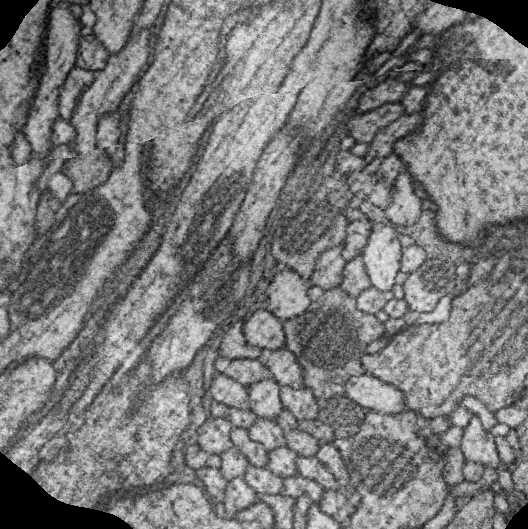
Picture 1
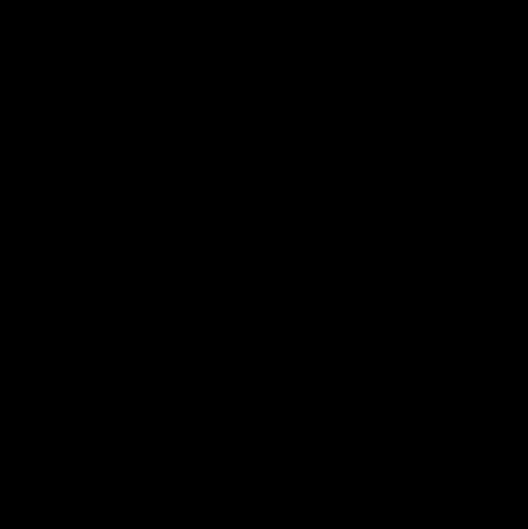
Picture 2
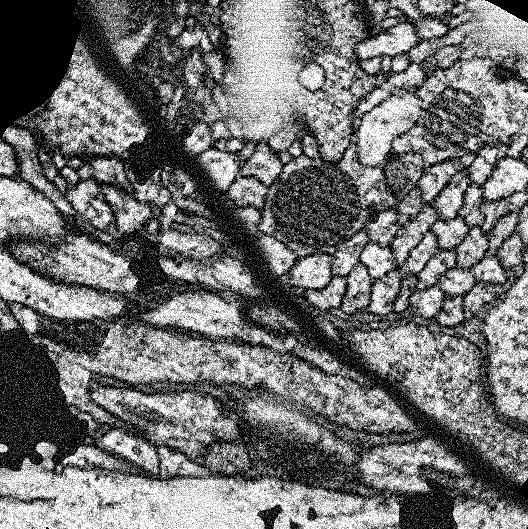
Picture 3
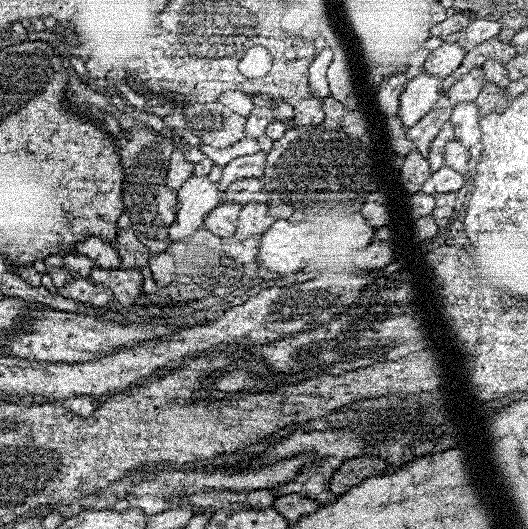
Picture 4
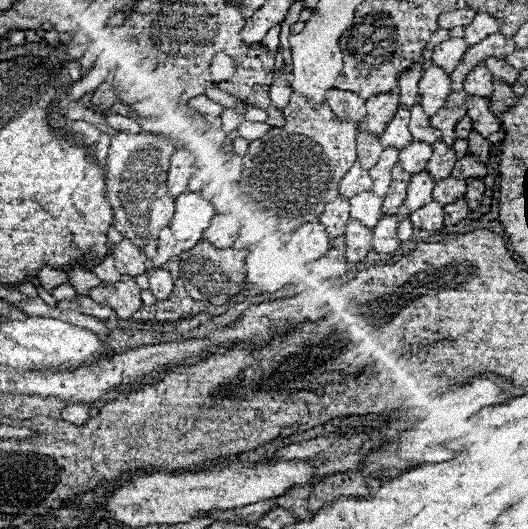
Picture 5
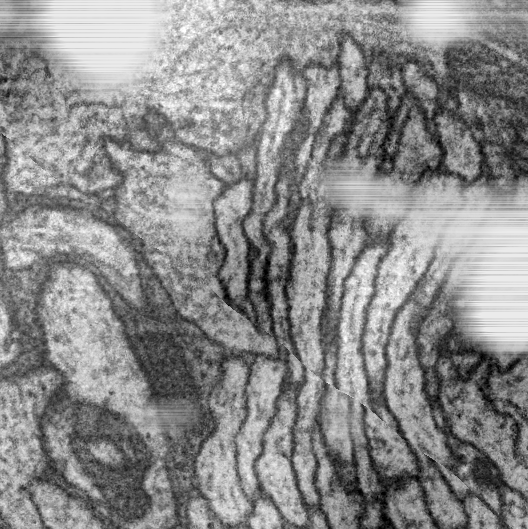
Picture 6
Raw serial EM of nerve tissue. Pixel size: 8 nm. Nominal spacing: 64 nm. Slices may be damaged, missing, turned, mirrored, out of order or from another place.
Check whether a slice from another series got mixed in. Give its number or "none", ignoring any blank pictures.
6

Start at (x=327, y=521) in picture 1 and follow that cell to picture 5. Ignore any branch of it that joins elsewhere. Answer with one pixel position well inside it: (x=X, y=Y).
(x=435, y=86)

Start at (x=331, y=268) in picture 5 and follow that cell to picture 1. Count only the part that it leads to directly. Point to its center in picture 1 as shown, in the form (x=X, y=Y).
(x=233, y=346)

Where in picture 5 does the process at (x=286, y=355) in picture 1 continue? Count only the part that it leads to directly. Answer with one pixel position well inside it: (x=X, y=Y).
(x=336, y=214)

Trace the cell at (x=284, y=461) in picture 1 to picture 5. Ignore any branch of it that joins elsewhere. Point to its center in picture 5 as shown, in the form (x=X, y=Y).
(x=414, y=158)

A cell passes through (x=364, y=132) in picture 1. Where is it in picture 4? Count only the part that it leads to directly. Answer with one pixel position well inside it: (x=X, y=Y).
(x=128, y=285)

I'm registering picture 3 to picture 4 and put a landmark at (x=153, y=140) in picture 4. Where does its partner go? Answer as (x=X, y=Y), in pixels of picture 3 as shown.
(x=197, y=99)

